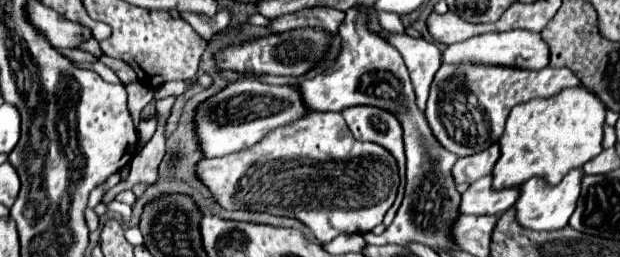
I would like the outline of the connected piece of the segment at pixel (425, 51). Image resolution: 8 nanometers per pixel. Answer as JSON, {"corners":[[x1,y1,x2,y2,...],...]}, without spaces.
{"corners":[[380,31,378,37,400,51,400,55,408,67,414,91,416,91,416,105,420,105,420,109,424,109,434,73,442,65,440,49,434,43,428,43,424,39,414,39,404,33]]}

